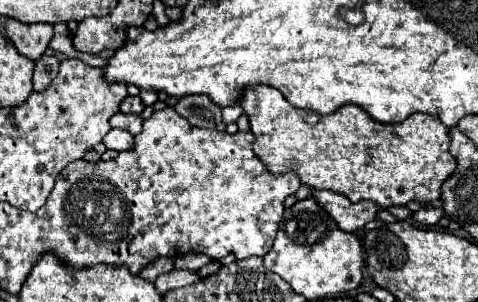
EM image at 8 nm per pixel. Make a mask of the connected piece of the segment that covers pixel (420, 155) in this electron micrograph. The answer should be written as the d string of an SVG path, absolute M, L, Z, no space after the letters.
M247 86L239 98L239 106L249 118L251 132L255 136L253 150L257 158L267 166L271 174L295 172L303 184L313 190L333 190L347 196L351 202L373 200L381 208L405 206L407 202L430 203L439 198L441 184L455 170L455 158L449 152L449 128L445 128L431 114L413 114L401 124L375 122L359 106L343 106L341 112L321 116L317 124L305 122L305 110L291 106L283 94L271 86Z

